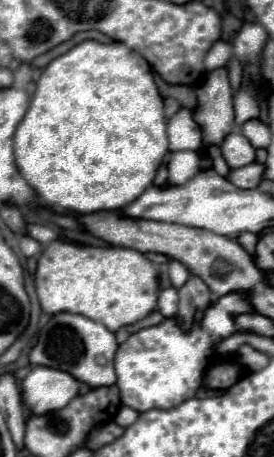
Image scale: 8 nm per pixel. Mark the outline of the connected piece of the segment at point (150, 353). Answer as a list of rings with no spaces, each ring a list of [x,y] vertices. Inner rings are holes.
[[[232,291],[222,297],[214,297],[204,309],[202,319],[194,321],[190,329],[184,329],[178,323],[178,317],[168,317],[160,325],[132,333],[122,345],[118,345],[114,357],[120,403],[144,413],[150,409],[168,411],[186,399],[192,399],[202,387],[208,365],[216,359],[216,345],[234,333],[240,333],[236,317],[246,313],[256,313],[248,293]]]

